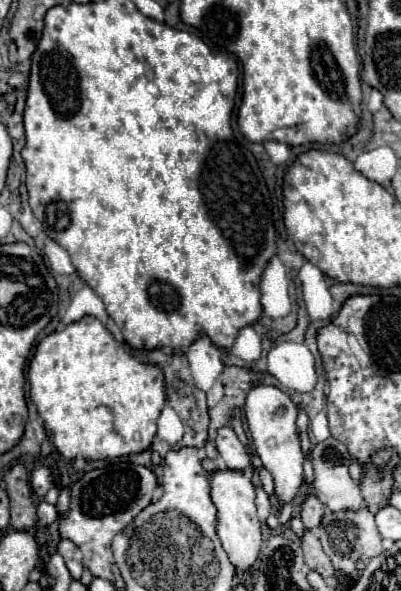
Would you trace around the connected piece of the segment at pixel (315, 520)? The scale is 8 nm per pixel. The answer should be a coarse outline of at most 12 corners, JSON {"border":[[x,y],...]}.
{"border":[[315,494],[301,502],[305,528],[319,526],[323,504]]}

